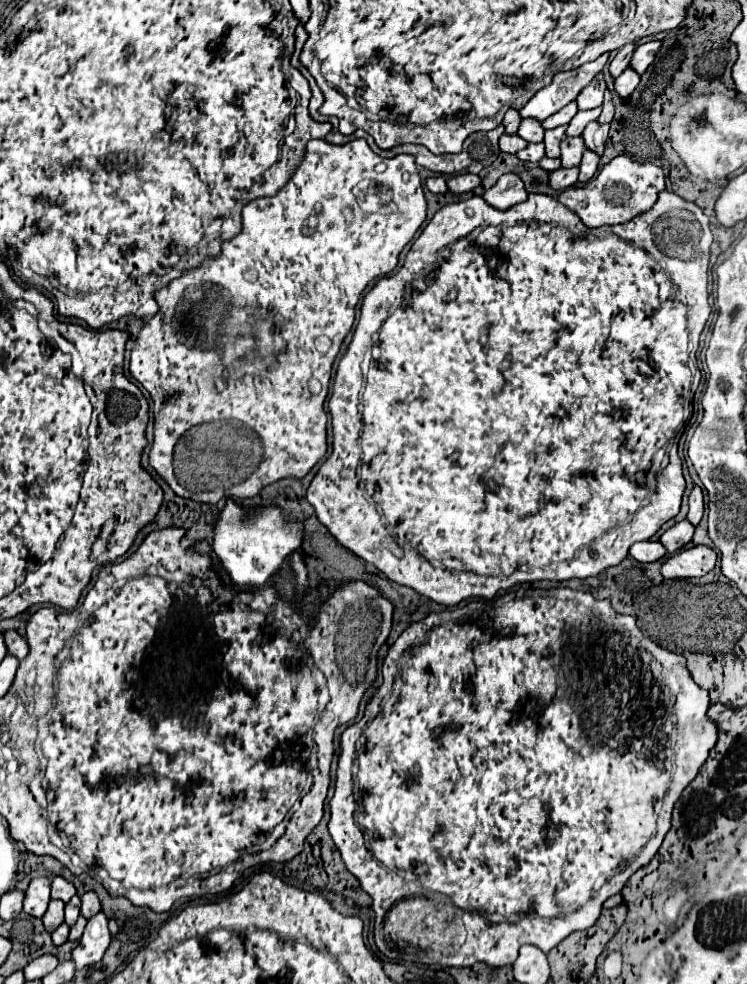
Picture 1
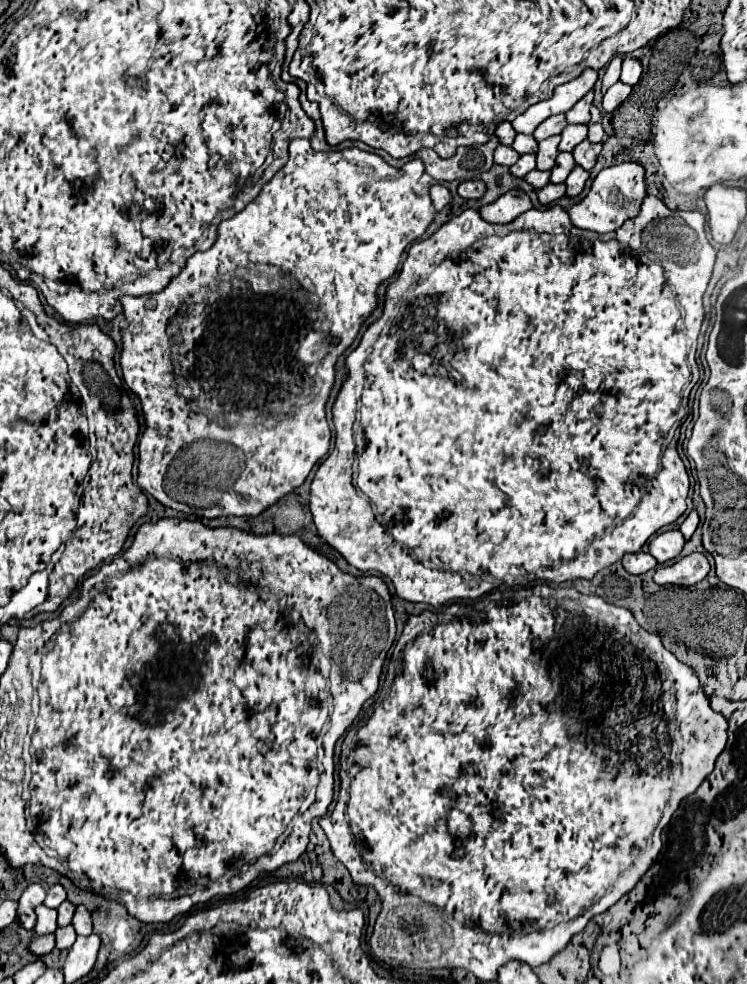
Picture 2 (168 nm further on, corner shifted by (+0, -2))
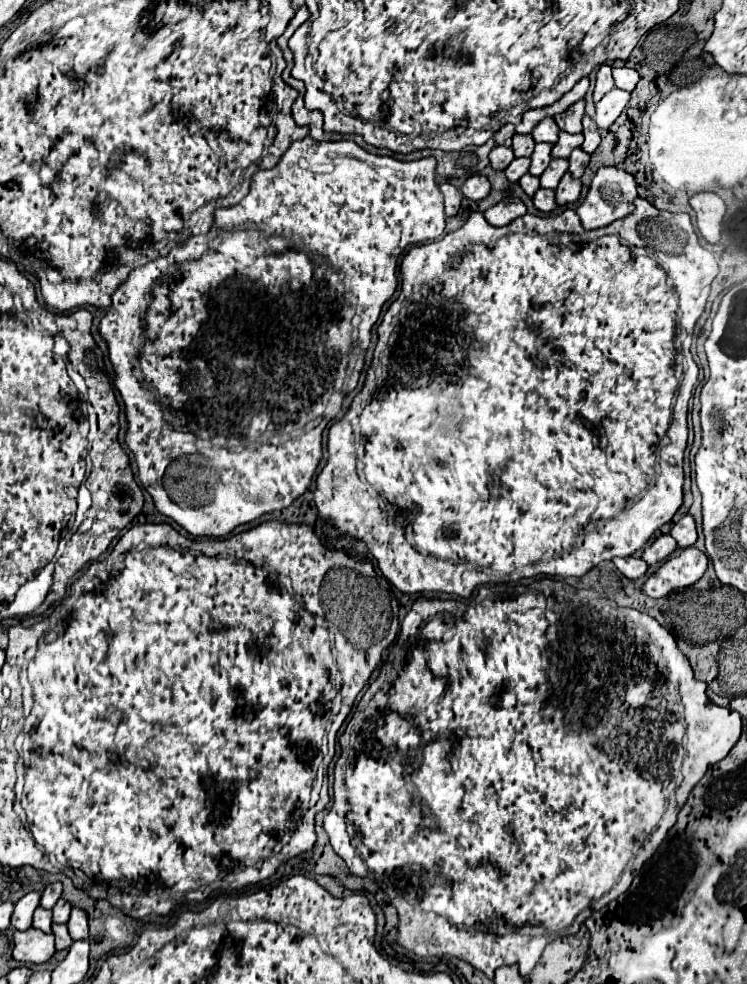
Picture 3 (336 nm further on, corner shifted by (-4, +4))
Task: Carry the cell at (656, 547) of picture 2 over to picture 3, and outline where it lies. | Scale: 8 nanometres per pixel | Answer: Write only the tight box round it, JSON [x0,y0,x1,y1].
[642,534,676,566]

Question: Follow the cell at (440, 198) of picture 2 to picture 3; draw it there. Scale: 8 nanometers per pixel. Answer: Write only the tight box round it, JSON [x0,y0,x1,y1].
[440,182,462,216]

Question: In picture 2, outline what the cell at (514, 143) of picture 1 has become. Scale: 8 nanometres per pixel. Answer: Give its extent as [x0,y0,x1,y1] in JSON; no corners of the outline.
[494,144,520,166]

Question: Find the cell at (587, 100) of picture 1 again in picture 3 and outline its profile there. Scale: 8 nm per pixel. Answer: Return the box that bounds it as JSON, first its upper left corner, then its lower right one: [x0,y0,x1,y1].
[556,100,584,134]

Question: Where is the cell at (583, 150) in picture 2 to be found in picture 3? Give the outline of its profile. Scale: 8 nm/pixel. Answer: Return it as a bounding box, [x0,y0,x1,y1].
[568,148,590,178]

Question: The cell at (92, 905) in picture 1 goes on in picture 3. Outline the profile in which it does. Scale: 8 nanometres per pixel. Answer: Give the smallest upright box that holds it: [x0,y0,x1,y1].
[66,908,88,940]

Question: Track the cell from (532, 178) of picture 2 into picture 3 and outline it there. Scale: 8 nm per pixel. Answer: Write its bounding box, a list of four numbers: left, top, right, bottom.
[518,174,540,196]

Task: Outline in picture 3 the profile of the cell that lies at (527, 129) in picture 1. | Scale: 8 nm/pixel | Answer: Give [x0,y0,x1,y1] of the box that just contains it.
[512,134,534,158]

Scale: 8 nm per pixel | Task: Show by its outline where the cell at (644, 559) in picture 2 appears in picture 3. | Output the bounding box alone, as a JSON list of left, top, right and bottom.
[612,556,648,580]

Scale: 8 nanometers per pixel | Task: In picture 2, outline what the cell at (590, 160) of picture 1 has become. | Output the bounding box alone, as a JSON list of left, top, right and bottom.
[566,166,590,196]

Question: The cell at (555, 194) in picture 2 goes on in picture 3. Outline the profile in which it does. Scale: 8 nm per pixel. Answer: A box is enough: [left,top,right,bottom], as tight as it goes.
[532,188,556,212]

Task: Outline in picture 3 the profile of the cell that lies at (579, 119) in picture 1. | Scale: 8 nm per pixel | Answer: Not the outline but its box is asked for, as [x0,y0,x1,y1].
[552,132,584,158]

